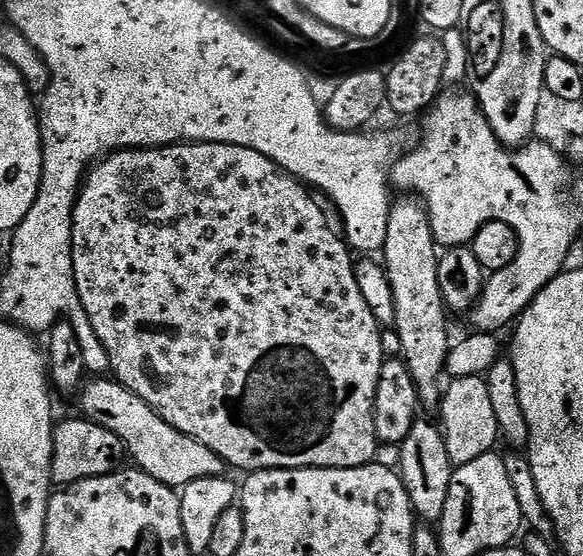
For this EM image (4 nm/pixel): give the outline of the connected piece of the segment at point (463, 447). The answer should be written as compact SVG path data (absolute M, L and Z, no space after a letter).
M479 375L463 377L453 379L449 384L444 388L439 404L439 426L445 437L447 457L451 457L454 468L459 468L492 452L498 446L499 436L495 408L491 406L491 397L487 394L484 378Z

